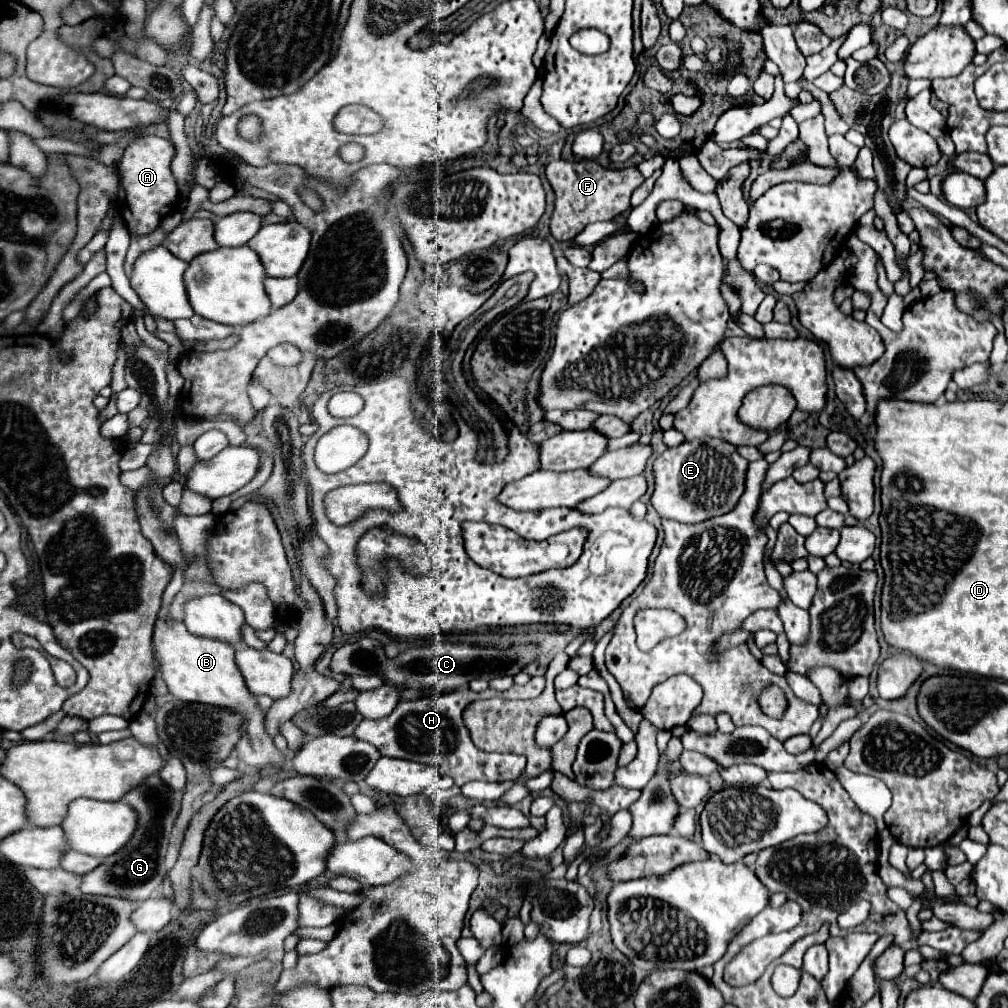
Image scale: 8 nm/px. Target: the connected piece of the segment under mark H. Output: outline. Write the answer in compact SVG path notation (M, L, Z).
M533 676L525 686L513 684L505 692L495 692L493 688L485 692L473 692L469 688L457 688L439 696L421 698L421 700L403 700L391 712L391 716L381 720L363 720L355 728L355 738L373 744L381 756L383 754L407 754L405 760L421 762L435 766L439 774L451 776L457 786L463 786L471 780L485 780L485 782L503 782L503 780L517 780L523 774L525 758L515 754L491 754L475 748L469 740L465 740L463 728L463 708L473 700L479 700L481 694L493 694L499 698L537 698L543 692L543 676Z

